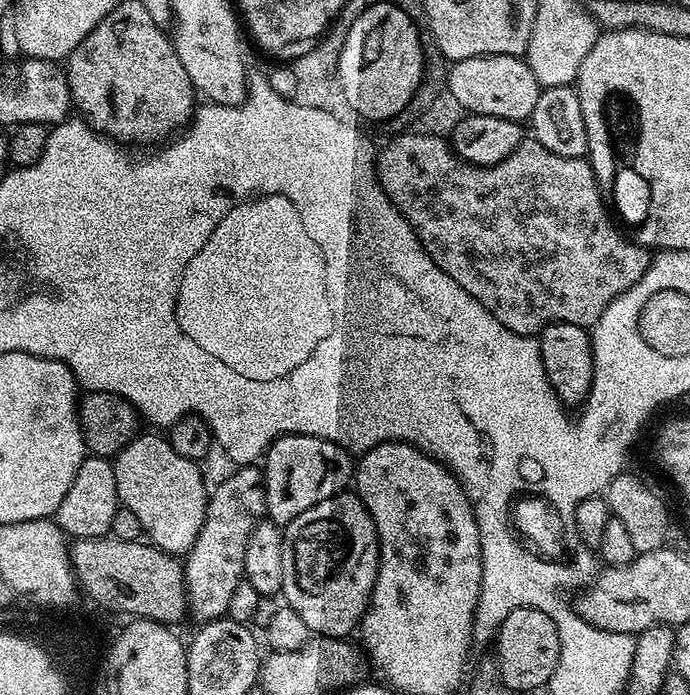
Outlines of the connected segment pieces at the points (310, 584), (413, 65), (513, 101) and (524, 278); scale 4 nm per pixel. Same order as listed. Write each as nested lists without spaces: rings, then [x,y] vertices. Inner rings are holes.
[[[341,494],[326,498],[326,502],[318,502],[318,506],[310,506],[306,514],[298,514],[294,522],[290,522],[283,529],[284,541],[282,542],[282,596],[287,607],[298,610],[302,622],[306,622],[309,633],[322,636],[347,637],[348,631],[355,629],[360,623],[360,617],[364,615],[364,609],[368,607],[368,600],[372,597],[372,587],[376,581],[376,563],[380,560],[380,542],[376,539],[376,527],[370,518],[370,514],[364,508],[364,503],[355,494]]]
[[[372,4],[353,18],[352,25],[343,35],[344,45],[340,50],[335,77],[339,95],[341,92],[345,102],[368,120],[388,120],[398,115],[411,102],[424,72],[424,48],[420,45],[420,32],[415,22],[396,4]]]
[[[475,56],[455,61],[448,72],[446,90],[458,98],[468,114],[494,114],[521,122],[532,115],[540,97],[541,84],[534,78],[527,59],[518,56]]]
[[[413,130],[405,136],[394,137],[384,149],[382,147],[379,149],[376,158],[376,177],[390,202],[394,202],[396,209],[418,234],[426,254],[430,254],[436,265],[446,274],[450,274],[450,278],[454,278],[454,282],[458,282],[462,290],[466,290],[478,302],[482,302],[482,306],[486,306],[486,310],[490,310],[490,314],[494,314],[494,318],[498,318],[498,322],[502,322],[506,330],[519,336],[535,337],[547,324],[554,322],[570,322],[574,326],[591,329],[601,318],[603,311],[610,306],[610,302],[614,302],[620,294],[630,290],[639,279],[642,279],[649,266],[649,253],[641,248],[635,239],[628,237],[627,240],[619,232],[621,229],[602,195],[600,183],[596,180],[594,170],[587,159],[583,156],[562,158],[531,138],[525,138],[514,150],[514,154],[502,158],[502,162],[494,166],[478,166],[461,160],[453,152],[451,143],[445,137],[431,136],[429,132]]]

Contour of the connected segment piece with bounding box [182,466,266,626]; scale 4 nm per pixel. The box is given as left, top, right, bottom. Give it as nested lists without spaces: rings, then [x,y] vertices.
[[[236,466],[233,472],[221,482],[217,488],[213,487],[208,494],[206,518],[202,522],[202,530],[198,530],[198,538],[194,538],[194,546],[182,560],[184,569],[184,593],[186,594],[187,615],[192,616],[193,625],[209,624],[212,620],[227,617],[230,597],[235,587],[244,580],[244,558],[246,556],[246,542],[254,526],[265,519],[266,494],[264,493],[264,474],[256,466]]]

